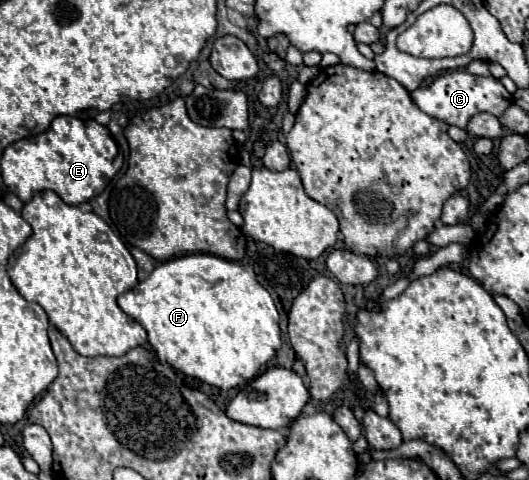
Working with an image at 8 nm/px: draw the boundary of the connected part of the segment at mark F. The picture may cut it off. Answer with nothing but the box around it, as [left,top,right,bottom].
[118,253,282,389]

